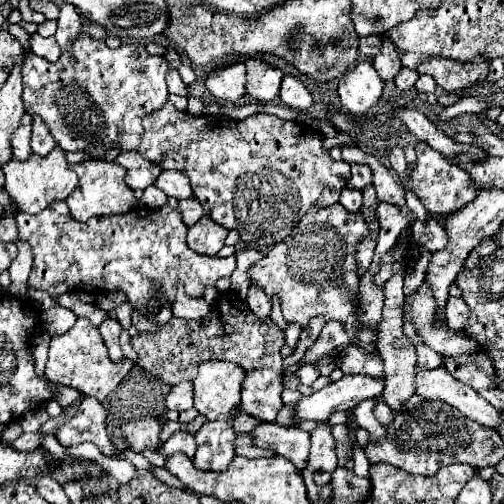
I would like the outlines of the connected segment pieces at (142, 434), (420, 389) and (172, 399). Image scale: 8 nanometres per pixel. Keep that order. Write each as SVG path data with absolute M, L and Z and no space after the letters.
M152 416L129 422L121 427L123 442L133 452L143 452L145 448L157 448L161 424Z
M415 366L415 388L417 394L427 400L441 400L445 404L451 404L465 416L477 420L479 424L487 428L497 428L501 414L495 410L483 396L479 396L471 386L461 384L455 380L443 366L429 370L423 366Z
M181 382L171 388L167 396L169 410L187 410L193 406L193 382Z

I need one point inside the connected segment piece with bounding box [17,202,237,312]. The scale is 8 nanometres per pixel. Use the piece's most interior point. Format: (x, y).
(128, 252)

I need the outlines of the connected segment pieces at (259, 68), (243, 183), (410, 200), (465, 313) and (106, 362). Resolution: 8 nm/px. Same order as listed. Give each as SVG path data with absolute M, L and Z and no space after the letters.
M249 58L245 62L247 66L247 82L245 82L245 90L251 98L255 98L257 102L269 102L277 98L279 92L279 84L284 74L279 68L269 66L263 60L255 60Z
M171 102L163 108L149 112L143 118L143 140L139 152L149 160L161 164L165 170L179 170L191 178L195 198L217 224L225 224L227 230L237 230L241 240L251 246L269 248L291 234L297 220L305 216L313 206L331 206L339 200L341 190L347 186L351 166L345 160L333 160L323 146L323 134L307 124L289 122L269 114L251 114L245 120L233 120L229 116L191 116L177 110Z
M410 190L405 192L406 204L408 208L416 215L419 220L427 220L428 211L425 209L423 204L420 202L418 197Z
M449 296L447 306L445 306L445 314L447 314L449 328L463 328L465 320L469 318L469 306L463 302L463 298Z
M79 318L69 332L51 338L49 362L47 362L45 374L55 384L71 386L71 388L79 390L81 394L93 396L99 402L103 402L107 398L107 394L117 388L117 384L129 374L129 370L133 366L135 366L135 362L129 358L123 358L121 362L111 362L97 326L93 326L87 318Z

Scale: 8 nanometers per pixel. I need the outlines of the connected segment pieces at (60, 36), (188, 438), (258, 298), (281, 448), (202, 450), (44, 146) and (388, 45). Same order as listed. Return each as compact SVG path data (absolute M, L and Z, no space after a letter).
M59 4L59 20L57 20L57 32L55 40L61 50L69 48L69 38L81 34L81 16L73 4Z
M175 432L165 444L163 444L163 450L161 454L165 458L173 456L175 452L183 452L185 456L193 458L193 452L195 452L195 444L193 444L193 434L187 434L187 432Z
M251 284L251 286L249 286L247 304L249 304L249 308L253 310L255 316L265 318L265 316L269 316L269 312L271 312L271 300L269 300L267 294L263 292L263 288L259 288L257 284Z
M261 424L251 432L255 446L271 450L273 454L287 458L295 464L297 470L307 468L309 464L309 448L311 434L301 430L299 426L279 426L279 424Z
M235 420L205 422L203 428L195 434L197 452L193 464L199 470L213 470L213 472L227 470L229 462L235 456L233 422Z
M41 116L33 118L33 136L31 136L31 150L39 156L47 156L53 148L57 146L57 142L53 140L47 124L41 120Z
M381 38L381 50L379 54L373 58L373 66L379 72L379 76L383 80L393 80L397 76L397 72L401 70L401 60L399 60L399 52L395 48L395 44L389 38Z

